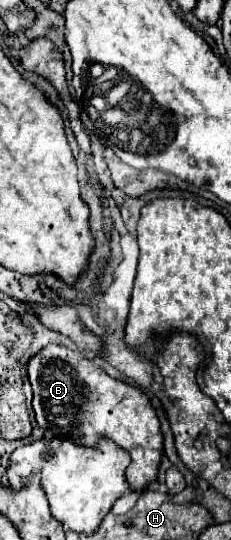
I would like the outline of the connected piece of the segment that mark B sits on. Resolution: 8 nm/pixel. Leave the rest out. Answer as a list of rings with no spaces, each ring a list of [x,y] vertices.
[[[48,345],[34,355],[28,363],[28,379],[34,391],[32,407],[36,421],[44,431],[84,447],[96,447],[104,437],[114,441],[132,457],[126,471],[132,493],[148,491],[150,485],[158,481],[160,463],[164,457],[164,435],[160,429],[160,419],[142,389],[110,377],[104,369],[84,359],[78,351],[62,345]]]

